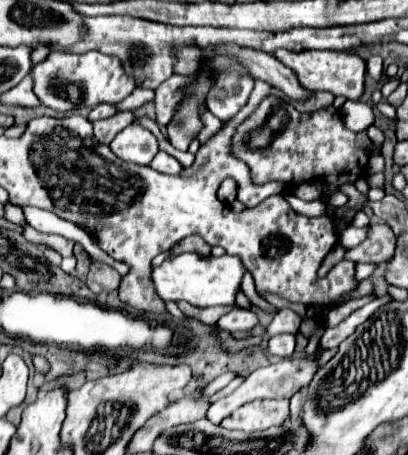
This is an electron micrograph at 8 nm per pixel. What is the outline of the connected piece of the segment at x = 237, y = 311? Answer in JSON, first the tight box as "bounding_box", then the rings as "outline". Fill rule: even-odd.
{"bounding_box":[218,308,258,332],"outline":[[[234,308],[232,312],[224,314],[218,320],[218,326],[230,332],[248,332],[258,324],[258,316],[254,310],[242,310],[242,308]]]}

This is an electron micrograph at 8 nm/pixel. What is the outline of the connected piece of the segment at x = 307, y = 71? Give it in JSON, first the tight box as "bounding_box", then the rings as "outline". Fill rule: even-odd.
{"bounding_box":[274,50,366,100],"outline":[[[276,50],[274,56],[288,66],[300,86],[308,90],[328,90],[334,96],[344,96],[350,100],[358,100],[364,92],[364,76],[366,76],[366,62],[354,54],[354,52],[336,52],[336,50],[302,50],[302,52],[290,52],[290,50]]]}

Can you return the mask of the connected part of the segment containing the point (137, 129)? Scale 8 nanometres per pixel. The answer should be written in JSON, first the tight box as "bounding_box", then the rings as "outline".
{"bounding_box":[110,122,158,166],"outline":[[[134,122],[110,142],[110,148],[118,158],[146,166],[158,154],[158,140],[150,130]]]}

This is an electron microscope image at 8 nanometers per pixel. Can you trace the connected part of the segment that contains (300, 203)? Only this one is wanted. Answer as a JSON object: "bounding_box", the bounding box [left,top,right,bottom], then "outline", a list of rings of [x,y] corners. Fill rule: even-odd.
{"bounding_box":[283,193,326,218],"outline":[[[284,193],[283,196],[290,202],[290,206],[292,206],[298,214],[304,214],[304,216],[310,218],[326,214],[326,205],[321,200],[306,202],[306,200],[300,200],[300,198],[296,198],[294,194],[289,193]]]}

